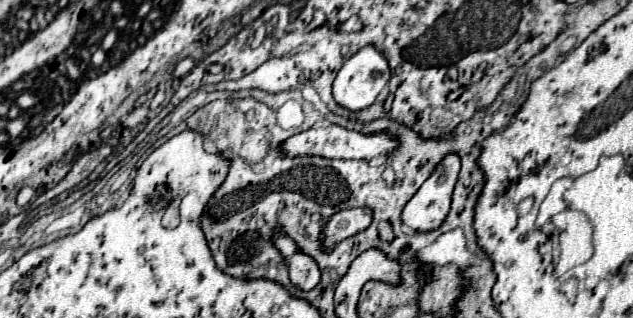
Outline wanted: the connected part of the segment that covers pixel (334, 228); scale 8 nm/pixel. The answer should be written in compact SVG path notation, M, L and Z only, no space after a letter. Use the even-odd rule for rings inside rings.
M350 208L350 210L342 210L342 212L334 214L330 218L330 222L326 224L324 248L330 250L340 240L344 240L360 230L366 230L370 226L370 222L372 222L370 208Z

